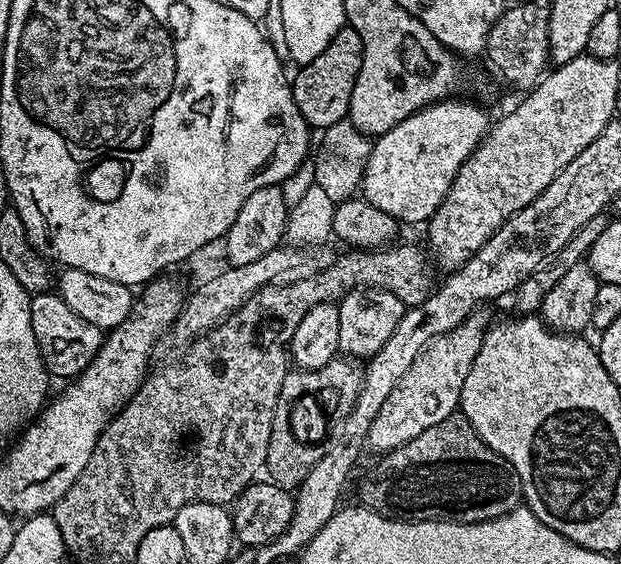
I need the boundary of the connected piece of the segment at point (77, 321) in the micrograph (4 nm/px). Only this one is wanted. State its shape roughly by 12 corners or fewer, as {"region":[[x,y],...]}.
{"region":[[57,292],[30,299],[47,374],[73,380],[104,332]]}

